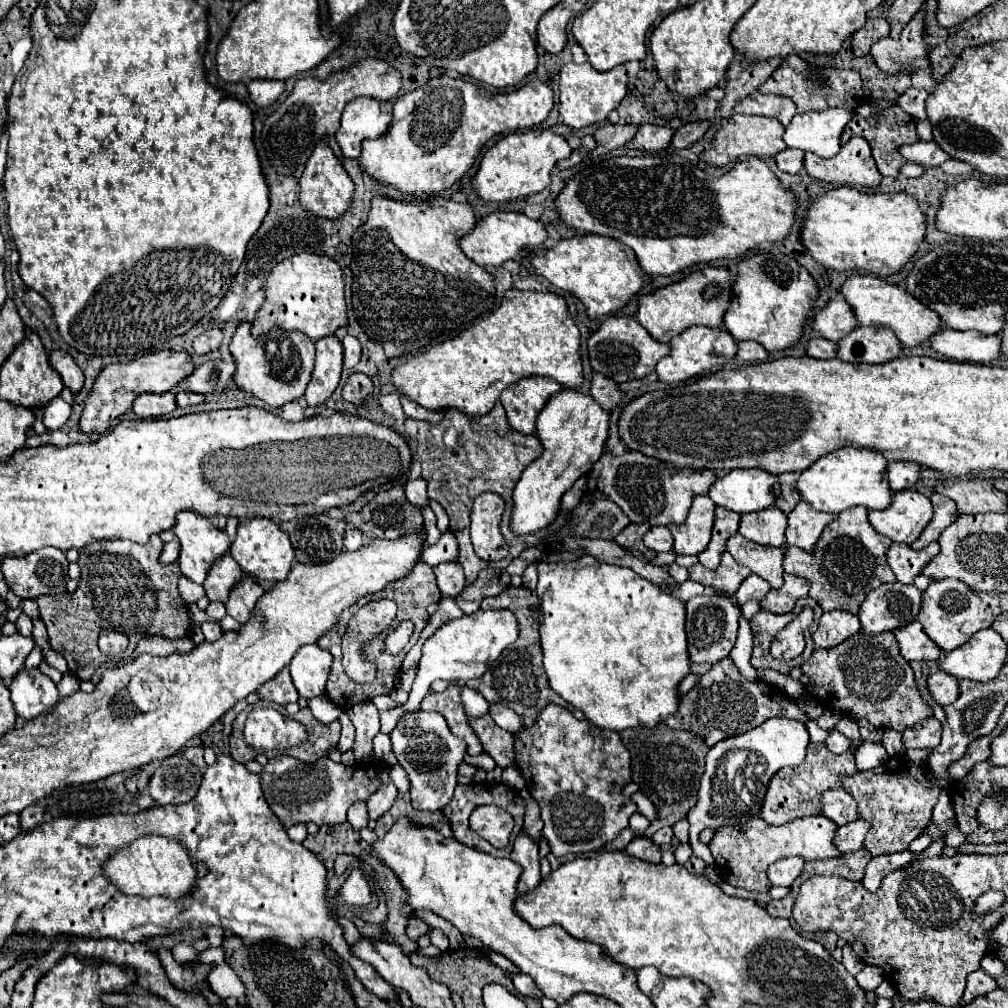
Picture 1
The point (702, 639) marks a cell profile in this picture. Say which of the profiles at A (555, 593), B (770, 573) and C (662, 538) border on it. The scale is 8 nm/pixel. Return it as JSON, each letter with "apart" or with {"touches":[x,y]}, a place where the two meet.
{"A":{"touches":[686,633]},"B":"apart","C":"apart"}

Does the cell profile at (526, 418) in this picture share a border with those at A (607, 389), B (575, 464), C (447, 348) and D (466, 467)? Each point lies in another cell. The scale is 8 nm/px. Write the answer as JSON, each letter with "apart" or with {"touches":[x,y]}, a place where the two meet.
{"A":"apart","B":{"touches":[544,407]},"C":{"touches":[531,376]},"D":{"touches":[510,424]}}

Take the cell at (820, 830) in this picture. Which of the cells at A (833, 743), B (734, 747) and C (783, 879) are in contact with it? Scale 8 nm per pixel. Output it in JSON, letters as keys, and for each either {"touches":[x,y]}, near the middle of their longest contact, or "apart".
{"A":"apart","B":{"touches":[737,824]},"C":{"touches":[779,860]}}

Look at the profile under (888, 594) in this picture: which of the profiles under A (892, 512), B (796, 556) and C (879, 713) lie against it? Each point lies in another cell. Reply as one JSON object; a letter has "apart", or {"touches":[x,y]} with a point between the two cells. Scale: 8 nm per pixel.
{"A":"apart","B":{"touches":[873,590]},"C":{"touches":[874,633]}}

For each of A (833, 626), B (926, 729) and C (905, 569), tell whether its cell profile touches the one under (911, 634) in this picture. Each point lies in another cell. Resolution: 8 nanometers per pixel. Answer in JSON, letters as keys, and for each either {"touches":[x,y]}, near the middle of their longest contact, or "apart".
{"A":"apart","B":"apart","C":"apart"}

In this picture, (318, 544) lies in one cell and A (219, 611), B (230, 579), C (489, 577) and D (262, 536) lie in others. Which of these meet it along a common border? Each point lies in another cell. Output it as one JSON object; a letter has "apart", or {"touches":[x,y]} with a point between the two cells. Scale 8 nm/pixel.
{"A":"apart","B":"apart","C":"apart","D":{"touches":[292,547]}}

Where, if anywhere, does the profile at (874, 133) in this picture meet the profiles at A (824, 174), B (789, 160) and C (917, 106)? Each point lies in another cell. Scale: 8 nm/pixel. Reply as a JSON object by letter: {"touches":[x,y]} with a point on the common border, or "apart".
{"A":{"touches":[871,151]},"B":"apart","C":{"touches":[906,112]}}

